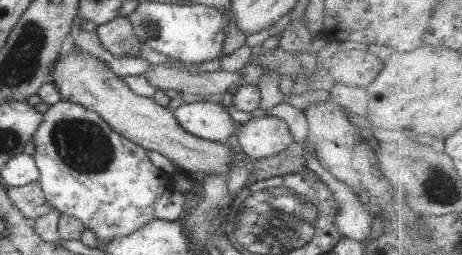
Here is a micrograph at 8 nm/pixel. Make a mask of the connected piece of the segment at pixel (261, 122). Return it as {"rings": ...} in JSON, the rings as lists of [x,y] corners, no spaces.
{"rings":[[[256,114],[238,130],[236,137],[244,154],[253,159],[282,155],[294,137],[289,124],[274,115]]]}

